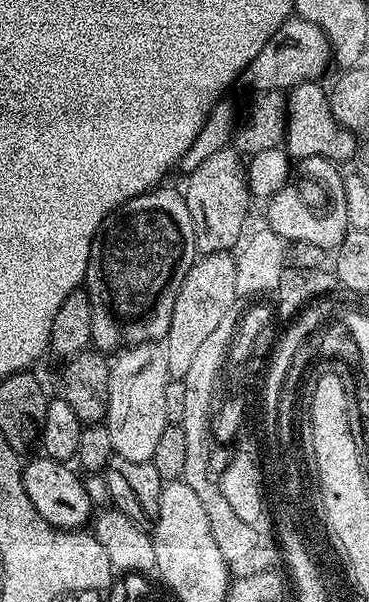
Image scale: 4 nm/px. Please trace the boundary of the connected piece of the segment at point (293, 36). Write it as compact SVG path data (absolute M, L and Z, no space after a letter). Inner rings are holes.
M289 17L279 29L272 34L270 41L262 45L262 51L254 61L250 61L244 70L243 82L253 87L253 92L259 93L270 90L280 90L285 93L292 88L309 81L319 80L320 74L327 69L328 63L333 62L332 46L328 44L326 33L318 29L310 21L299 17Z

